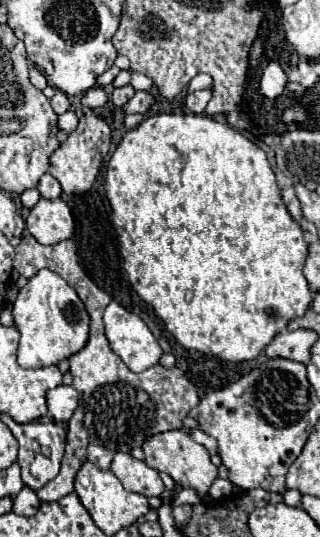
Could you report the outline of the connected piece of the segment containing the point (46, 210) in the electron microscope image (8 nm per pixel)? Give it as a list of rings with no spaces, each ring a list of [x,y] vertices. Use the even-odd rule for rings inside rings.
[[[40,199],[26,219],[26,229],[42,245],[56,245],[74,235],[74,219],[70,207],[62,199]]]

